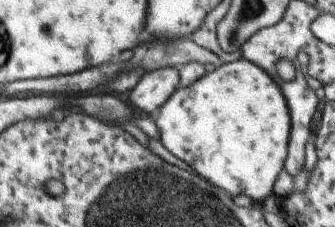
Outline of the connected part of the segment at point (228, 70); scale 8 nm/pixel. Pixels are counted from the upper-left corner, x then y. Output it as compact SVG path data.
M236 59L222 63L212 72L204 73L192 86L180 87L157 110L153 121L160 130L160 143L170 154L188 162L200 176L230 194L249 196L260 205L272 193L274 180L282 170L287 155L291 120L284 92L264 69L253 62Z

